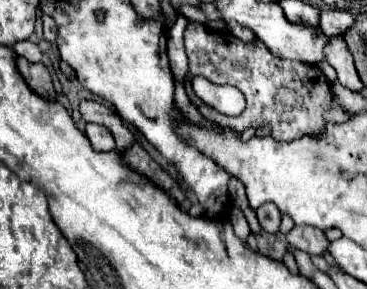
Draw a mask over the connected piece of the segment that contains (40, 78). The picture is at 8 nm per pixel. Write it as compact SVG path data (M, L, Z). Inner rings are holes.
M18 58L16 60L18 64L18 70L20 74L24 76L26 84L42 98L46 100L54 100L54 84L52 84L52 78L50 78L50 72L44 64L32 64L28 62L26 58Z

